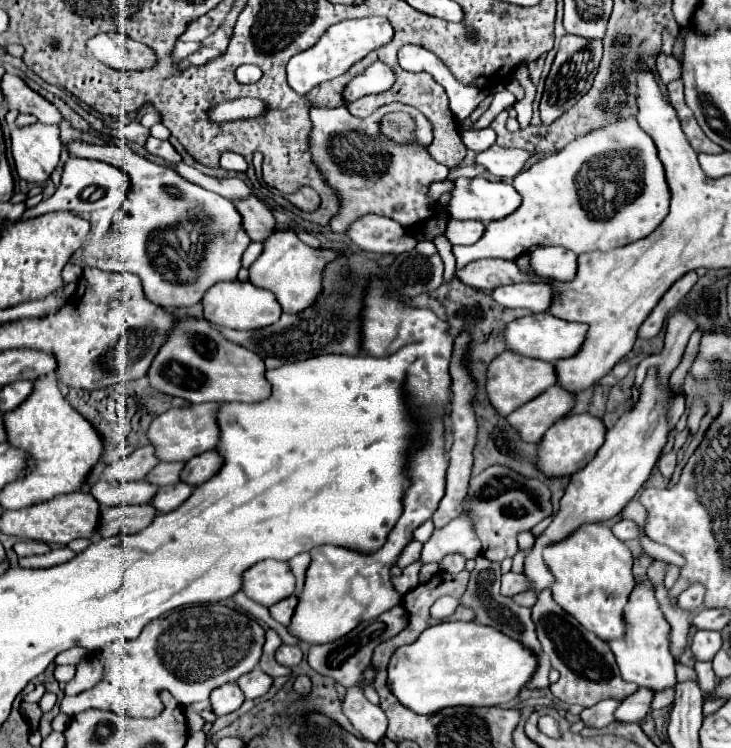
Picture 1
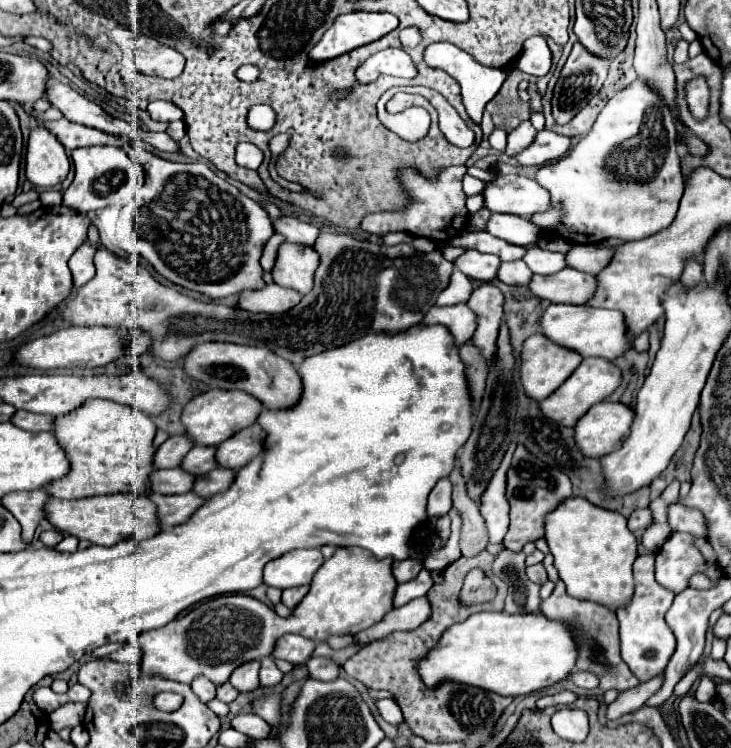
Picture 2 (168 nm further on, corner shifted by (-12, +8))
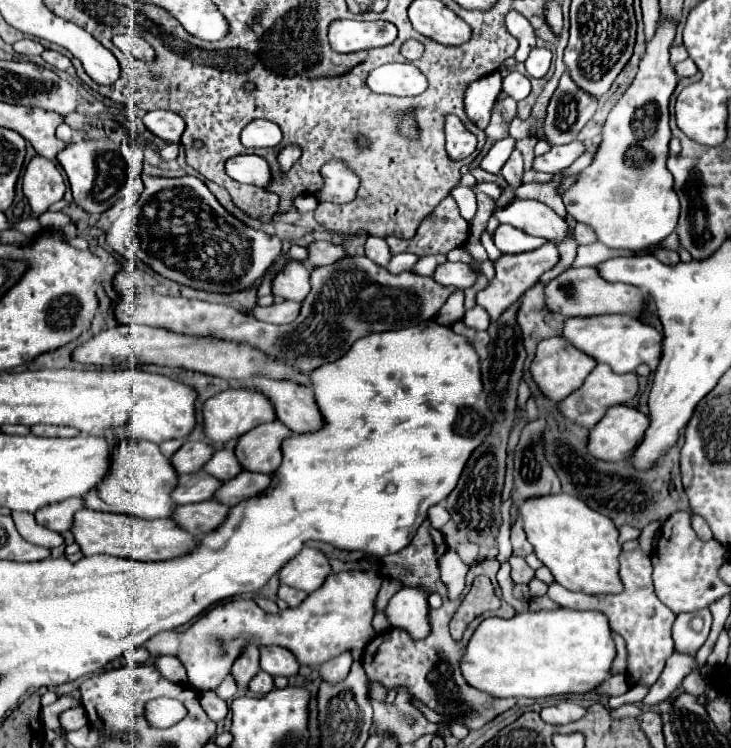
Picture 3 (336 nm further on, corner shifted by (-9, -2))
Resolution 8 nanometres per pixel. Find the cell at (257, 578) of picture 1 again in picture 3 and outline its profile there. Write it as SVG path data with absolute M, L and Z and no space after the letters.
M303 547L303 551L299 555L295 555L279 571L279 581L293 589L313 593L315 589L319 589L323 585L329 571L331 571L331 567L327 563L327 557L321 551L317 551L313 547Z

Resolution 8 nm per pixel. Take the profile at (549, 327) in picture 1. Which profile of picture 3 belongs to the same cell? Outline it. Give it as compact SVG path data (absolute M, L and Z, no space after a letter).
M597 315L597 317L567 317L561 331L563 339L593 357L597 363L609 365L615 373L631 373L639 363L647 363L651 369L657 367L661 355L661 335L651 325L631 315Z

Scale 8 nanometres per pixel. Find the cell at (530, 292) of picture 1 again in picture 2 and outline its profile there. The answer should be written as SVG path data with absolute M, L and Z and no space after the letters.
M564 267L556 275L534 275L528 287L532 293L552 303L582 305L590 301L592 293L596 291L596 275Z

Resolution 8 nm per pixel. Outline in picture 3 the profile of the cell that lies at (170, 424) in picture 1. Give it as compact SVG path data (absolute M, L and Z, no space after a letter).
M227 389L203 403L203 433L215 445L223 445L231 439L241 437L243 433L251 431L261 423L269 423L275 419L273 407L265 395L259 395L251 389Z

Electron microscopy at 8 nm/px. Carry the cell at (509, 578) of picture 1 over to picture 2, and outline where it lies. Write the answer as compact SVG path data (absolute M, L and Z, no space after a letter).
M542 563L528 567L528 569L526 569L526 575L528 575L530 581L534 581L534 583L538 583L538 585L544 585L544 583L548 581L548 577L546 577L546 569L544 569Z

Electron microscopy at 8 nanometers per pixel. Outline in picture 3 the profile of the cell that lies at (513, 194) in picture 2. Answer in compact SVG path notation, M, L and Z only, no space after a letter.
M513 199L505 207L497 207L493 217L499 223L509 223L529 235L545 237L559 243L567 235L567 223L551 207L533 199Z

